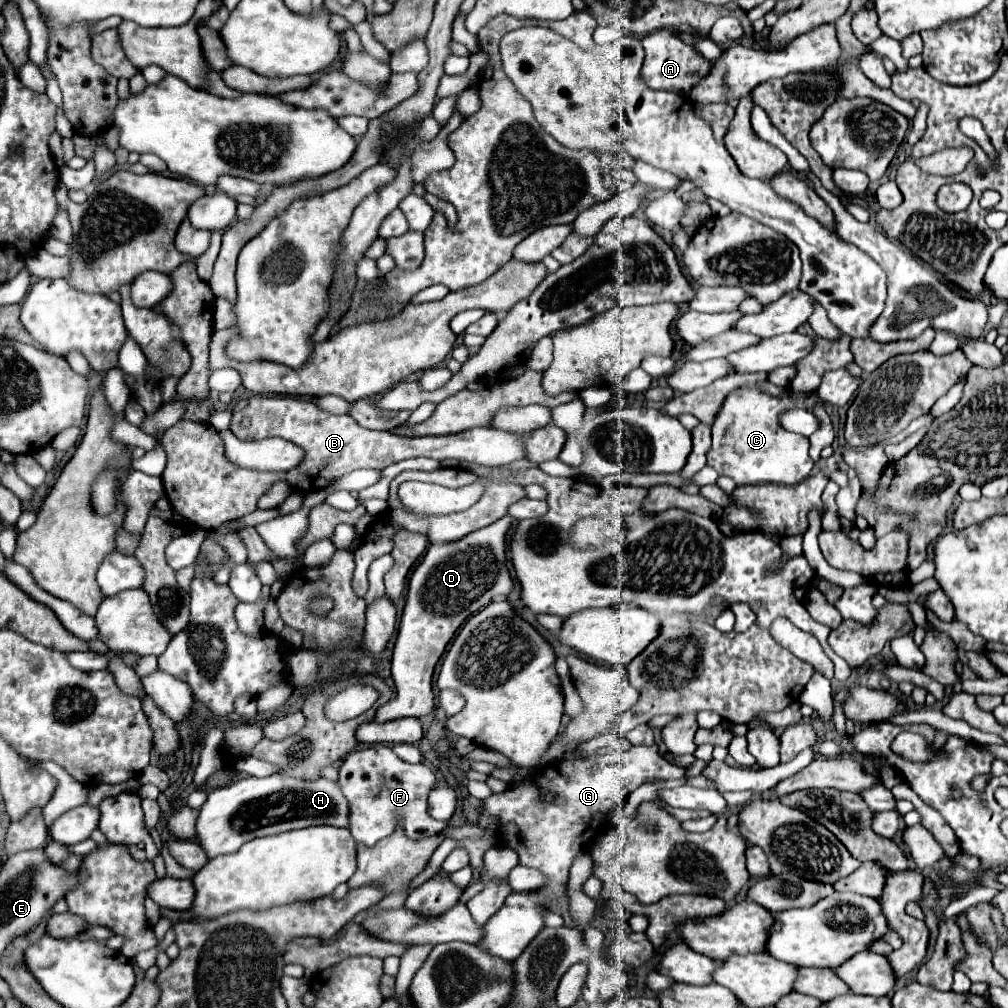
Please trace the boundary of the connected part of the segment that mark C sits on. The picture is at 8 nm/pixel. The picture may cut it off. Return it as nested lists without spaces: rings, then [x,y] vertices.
[[[736,388],[732,390],[712,424],[712,446],[706,452],[708,466],[720,476],[732,478],[738,486],[778,482],[778,484],[798,484],[812,472],[812,458],[808,456],[810,442],[806,436],[792,434],[780,426],[780,414],[786,410],[804,408],[810,410],[814,404],[826,402],[812,392],[812,396],[802,396],[792,388],[782,388],[780,396],[762,392],[760,388]]]

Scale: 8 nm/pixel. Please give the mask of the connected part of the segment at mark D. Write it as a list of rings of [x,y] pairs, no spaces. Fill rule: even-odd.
[[[504,516],[458,542],[454,540],[450,544],[432,544],[426,550],[424,558],[410,576],[406,606],[392,650],[392,678],[396,684],[396,698],[378,708],[378,722],[404,717],[420,718],[434,710],[434,666],[454,638],[456,630],[470,616],[488,606],[494,596],[510,594],[514,588],[506,558],[506,534],[512,522],[512,516]]]

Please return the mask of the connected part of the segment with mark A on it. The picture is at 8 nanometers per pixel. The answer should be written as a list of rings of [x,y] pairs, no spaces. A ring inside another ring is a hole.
[[[658,30],[658,32],[648,34],[642,40],[642,46],[646,50],[642,74],[648,80],[648,86],[652,90],[666,90],[666,92],[674,92],[688,98],[694,84],[704,80],[712,70],[712,60],[704,58],[694,46],[684,44],[672,30]]]

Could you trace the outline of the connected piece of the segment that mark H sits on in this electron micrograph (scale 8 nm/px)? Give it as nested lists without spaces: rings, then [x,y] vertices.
[[[274,774],[268,778],[246,776],[228,786],[214,788],[208,794],[208,800],[200,808],[200,816],[196,822],[198,842],[206,850],[208,858],[216,858],[218,854],[236,852],[244,842],[280,834],[296,828],[308,826],[348,826],[348,804],[338,788],[338,782],[332,782],[324,776],[316,780],[292,778],[286,774]]]

